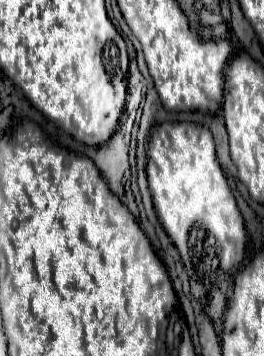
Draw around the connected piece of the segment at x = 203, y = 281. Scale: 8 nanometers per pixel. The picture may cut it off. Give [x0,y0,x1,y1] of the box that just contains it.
[147,122,247,322]

